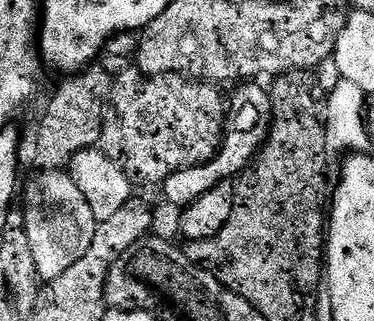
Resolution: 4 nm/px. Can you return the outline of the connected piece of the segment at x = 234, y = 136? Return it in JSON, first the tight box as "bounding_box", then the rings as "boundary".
{"bounding_box":[163,81,273,209],"boundary":[[[245,81],[232,96],[227,99],[227,118],[225,120],[225,137],[221,140],[221,148],[214,159],[200,163],[197,167],[188,167],[176,171],[167,177],[163,184],[165,199],[176,209],[190,207],[203,193],[211,193],[221,183],[236,180],[237,176],[253,162],[253,156],[261,150],[269,137],[269,126],[273,123],[273,106],[269,100],[268,90],[257,81]]]}

